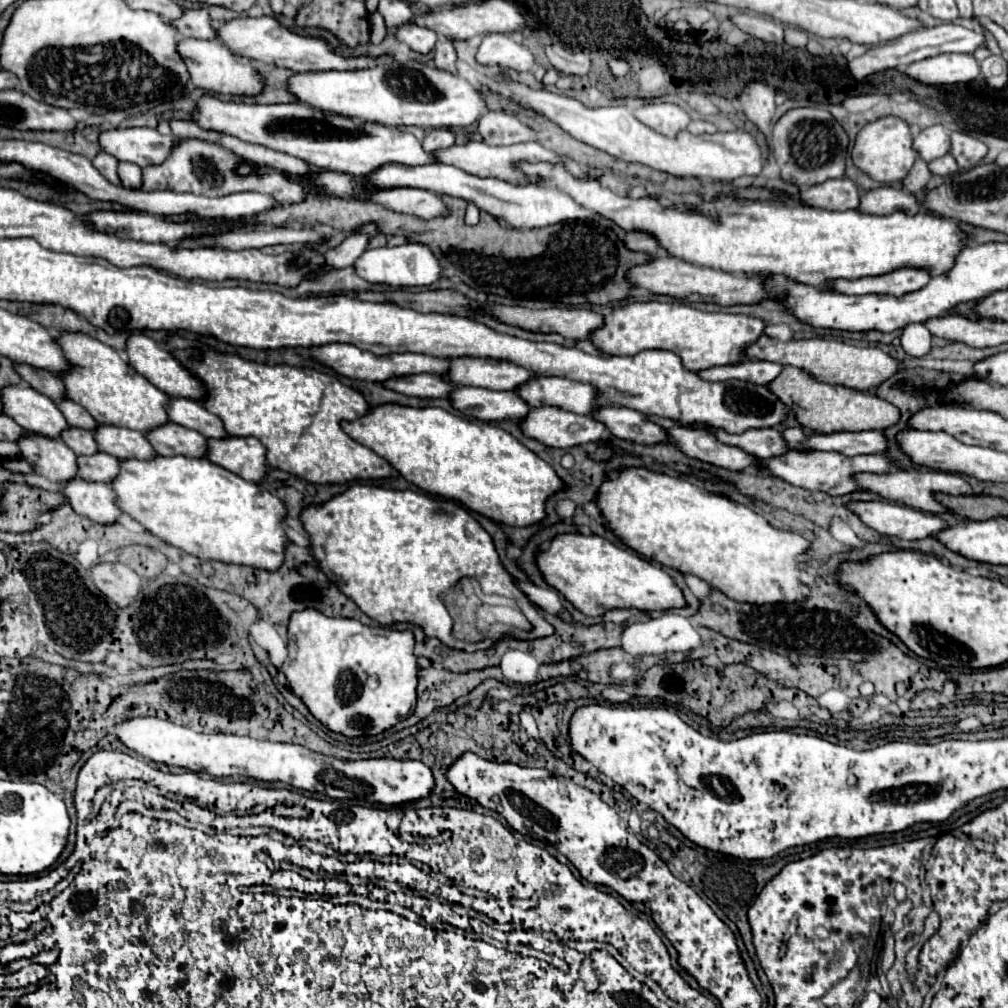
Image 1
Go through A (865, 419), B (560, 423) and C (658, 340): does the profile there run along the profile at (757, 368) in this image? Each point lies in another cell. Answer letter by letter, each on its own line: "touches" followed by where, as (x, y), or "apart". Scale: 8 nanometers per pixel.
A: touches (775, 377)
B: apart
C: touches (720, 365)

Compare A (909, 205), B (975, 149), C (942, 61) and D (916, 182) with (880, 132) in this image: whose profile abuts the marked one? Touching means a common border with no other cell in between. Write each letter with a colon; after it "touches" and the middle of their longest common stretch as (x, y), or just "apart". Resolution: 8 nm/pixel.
A: touches (889, 184)
B: apart
C: apart
D: touches (908, 171)

